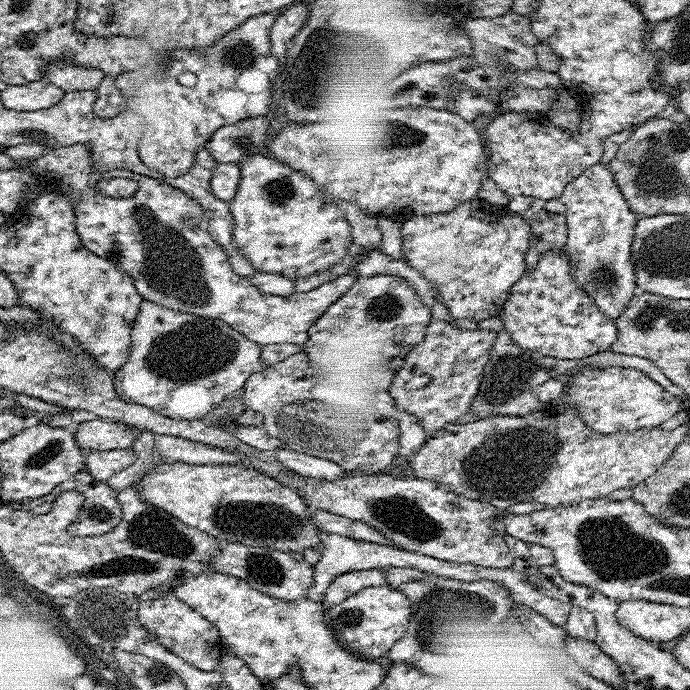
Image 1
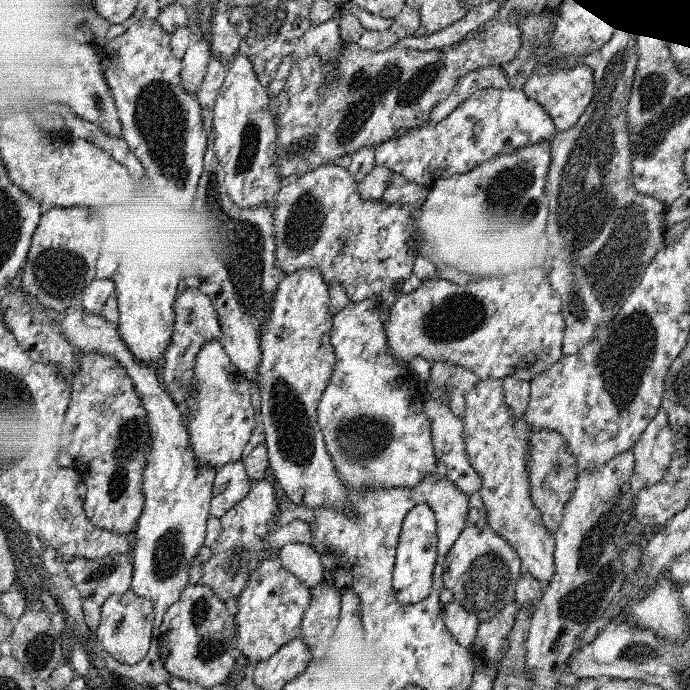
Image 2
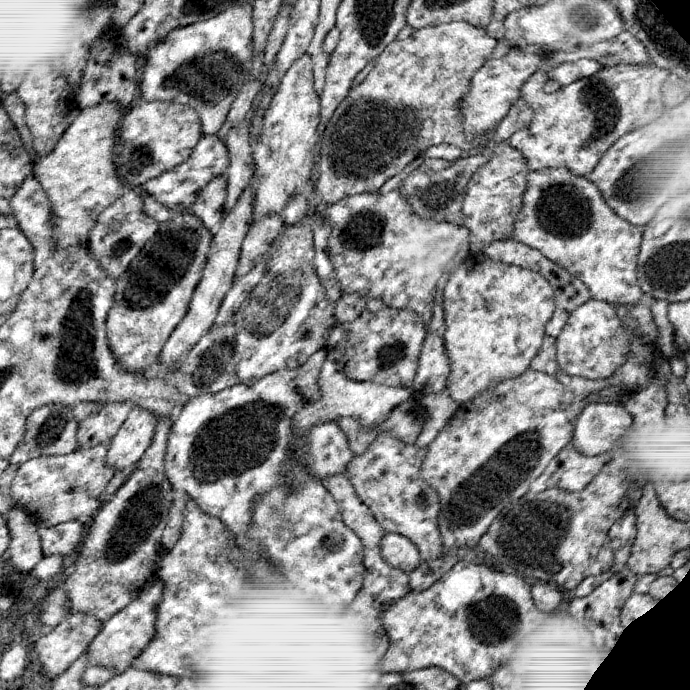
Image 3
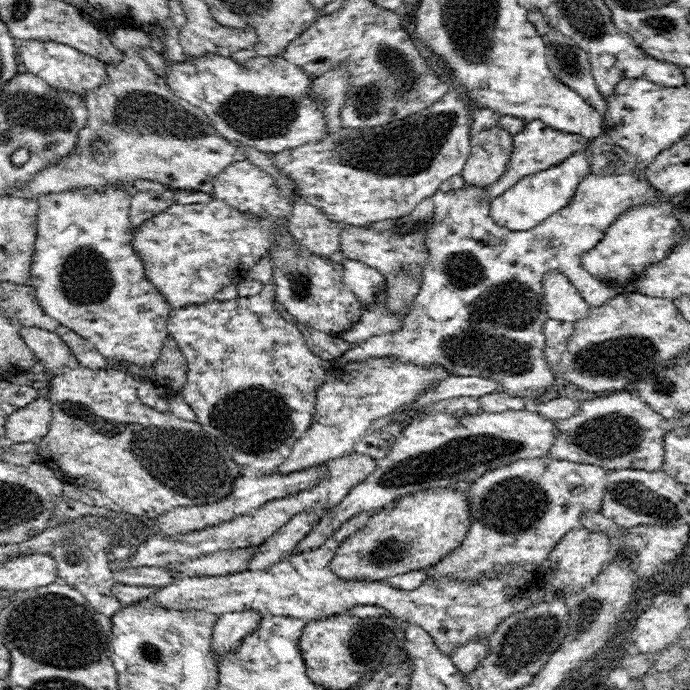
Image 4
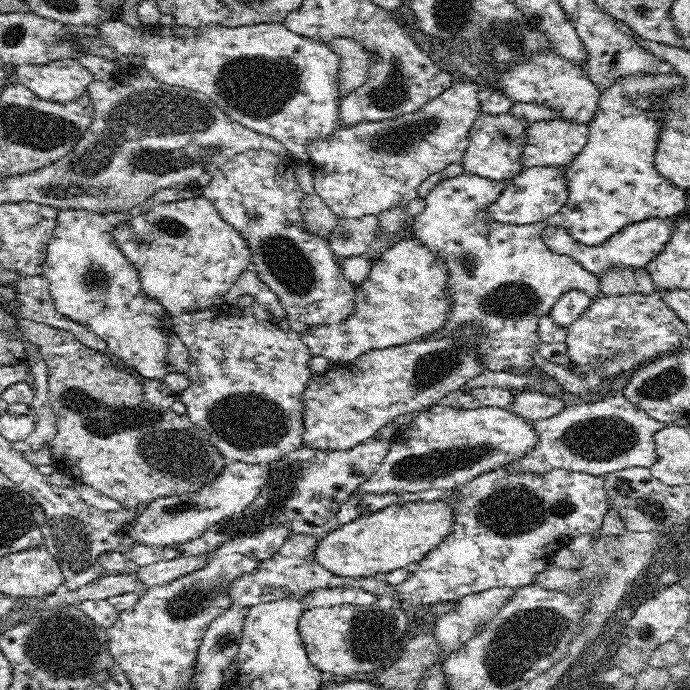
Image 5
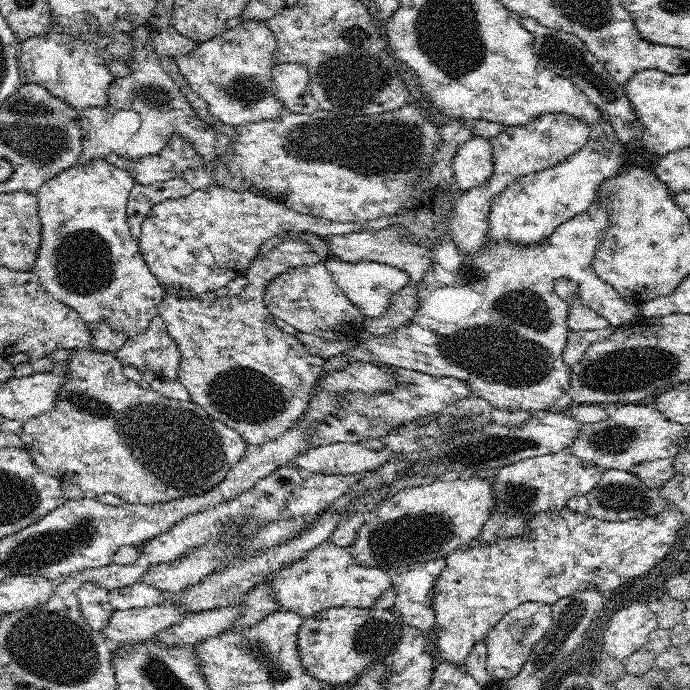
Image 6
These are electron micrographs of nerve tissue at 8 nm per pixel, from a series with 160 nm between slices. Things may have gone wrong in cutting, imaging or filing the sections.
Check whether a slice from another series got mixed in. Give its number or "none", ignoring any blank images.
none

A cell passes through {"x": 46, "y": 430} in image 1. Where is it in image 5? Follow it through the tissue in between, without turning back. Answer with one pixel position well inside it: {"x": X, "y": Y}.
{"x": 597, "y": 438}

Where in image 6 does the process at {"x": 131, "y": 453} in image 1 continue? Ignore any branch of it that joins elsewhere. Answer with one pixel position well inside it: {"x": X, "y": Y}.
{"x": 547, "y": 483}

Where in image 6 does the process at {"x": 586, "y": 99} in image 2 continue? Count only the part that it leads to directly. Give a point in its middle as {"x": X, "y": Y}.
{"x": 5, "y": 230}

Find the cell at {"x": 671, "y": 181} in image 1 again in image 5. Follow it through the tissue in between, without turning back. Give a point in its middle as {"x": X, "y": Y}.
{"x": 28, "y": 133}

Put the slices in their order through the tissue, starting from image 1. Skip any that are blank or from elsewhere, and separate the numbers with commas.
1, 3, 6, 4, 5, 2

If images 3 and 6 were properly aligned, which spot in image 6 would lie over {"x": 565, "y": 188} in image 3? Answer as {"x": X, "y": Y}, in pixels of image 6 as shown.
{"x": 64, "y": 280}

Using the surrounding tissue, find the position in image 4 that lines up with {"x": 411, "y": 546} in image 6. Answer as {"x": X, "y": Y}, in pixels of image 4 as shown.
{"x": 402, "y": 553}

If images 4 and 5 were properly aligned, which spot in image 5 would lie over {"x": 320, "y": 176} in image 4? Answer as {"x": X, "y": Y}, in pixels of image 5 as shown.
{"x": 314, "y": 166}

